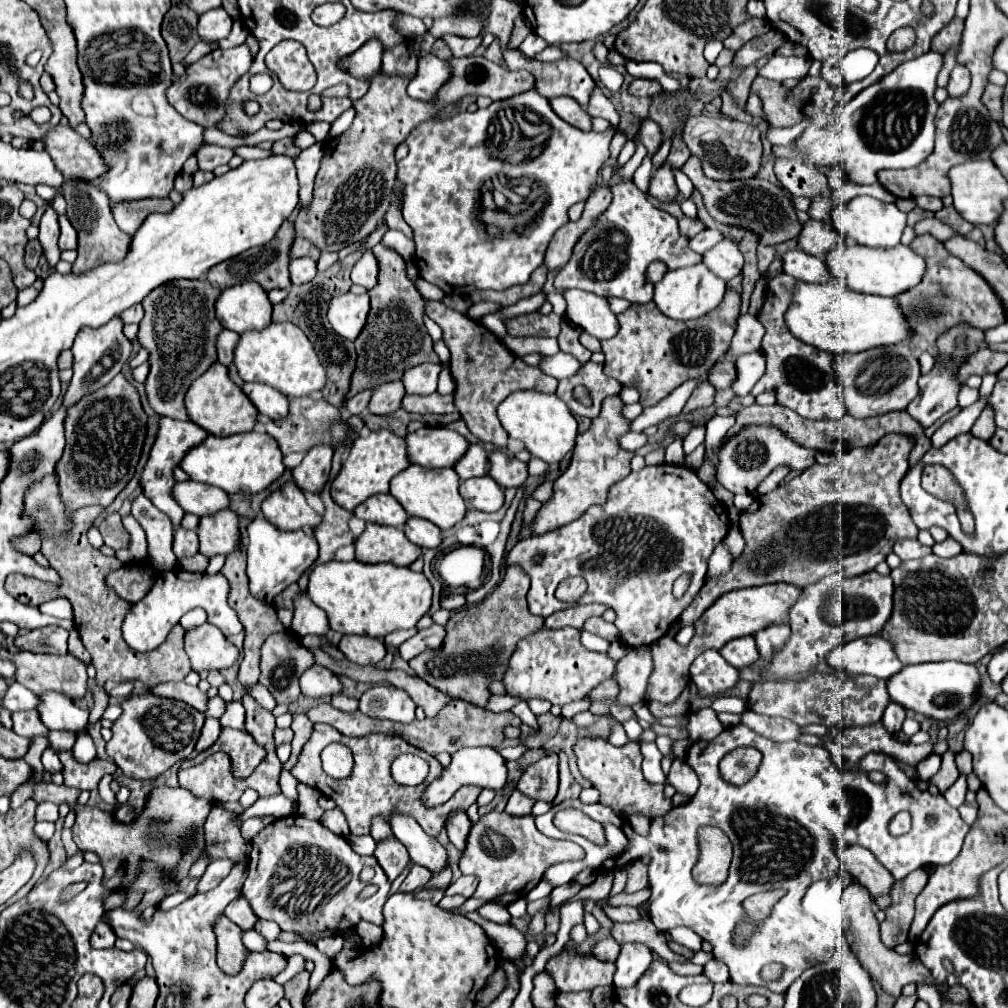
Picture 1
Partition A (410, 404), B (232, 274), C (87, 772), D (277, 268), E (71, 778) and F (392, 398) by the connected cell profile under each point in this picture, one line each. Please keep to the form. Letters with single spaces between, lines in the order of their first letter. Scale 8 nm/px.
A
B D
C E
F

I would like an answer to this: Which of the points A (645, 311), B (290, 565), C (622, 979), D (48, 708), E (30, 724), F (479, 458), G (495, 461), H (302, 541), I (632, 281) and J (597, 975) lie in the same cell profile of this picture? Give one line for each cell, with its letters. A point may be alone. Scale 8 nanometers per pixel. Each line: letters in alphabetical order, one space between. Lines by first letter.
A
B H
C
D
E
F
G
I
J

